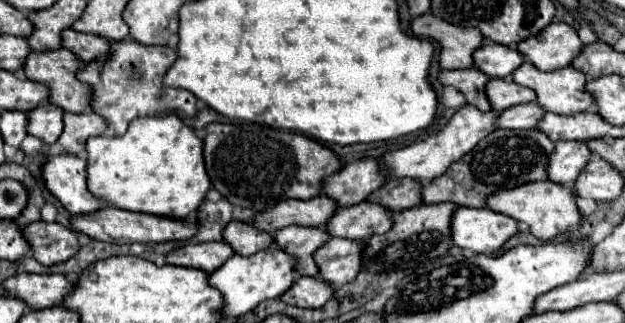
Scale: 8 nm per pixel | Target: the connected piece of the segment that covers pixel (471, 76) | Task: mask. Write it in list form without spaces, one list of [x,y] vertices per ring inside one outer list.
[[[470,67],[470,69],[460,69],[460,71],[440,71],[438,73],[438,81],[442,85],[452,85],[454,89],[458,89],[464,97],[466,97],[466,103],[474,105],[476,109],[480,111],[490,111],[490,101],[486,99],[484,95],[484,85],[488,81],[488,77],[478,71],[476,67]]]

